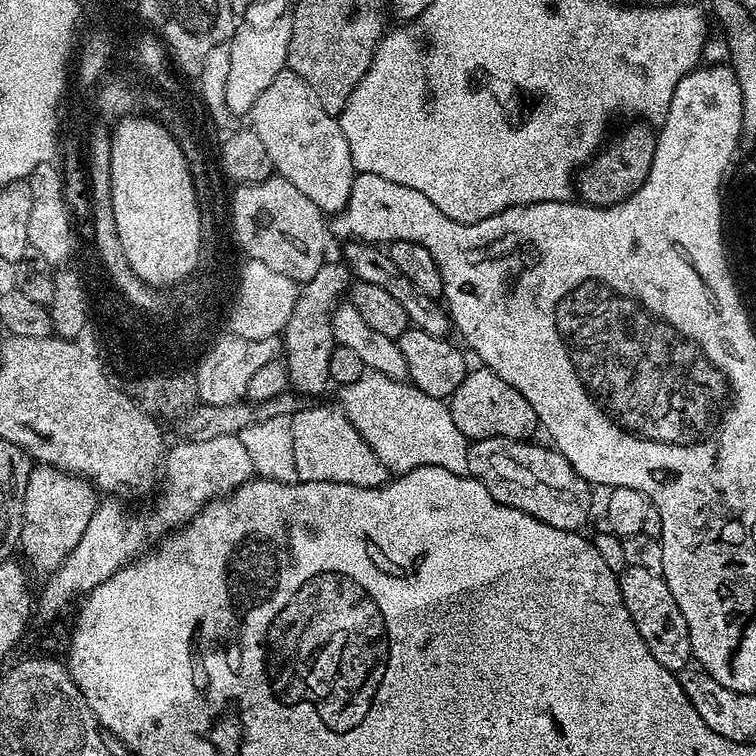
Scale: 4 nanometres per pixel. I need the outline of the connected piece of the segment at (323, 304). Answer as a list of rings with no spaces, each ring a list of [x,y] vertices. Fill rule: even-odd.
[[[326,262],[314,274],[314,278],[303,281],[299,289],[290,322],[286,322],[282,333],[283,351],[288,356],[286,367],[289,385],[296,392],[309,398],[316,395],[330,384],[331,354],[337,343],[332,333],[332,310],[341,299],[340,292],[347,293],[354,276],[347,264],[343,262]]]

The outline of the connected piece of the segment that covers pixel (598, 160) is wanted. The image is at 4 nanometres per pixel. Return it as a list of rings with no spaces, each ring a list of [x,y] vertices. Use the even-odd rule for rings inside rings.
[[[647,125],[632,126],[611,140],[586,164],[577,175],[576,192],[583,203],[608,207],[626,199],[640,189],[653,165],[656,136]]]

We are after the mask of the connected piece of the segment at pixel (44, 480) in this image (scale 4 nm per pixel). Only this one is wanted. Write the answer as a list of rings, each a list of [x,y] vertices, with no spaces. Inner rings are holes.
[[[37,463],[26,482],[24,525],[20,527],[19,547],[28,551],[27,567],[42,574],[55,571],[82,538],[97,505],[98,492],[91,480]]]

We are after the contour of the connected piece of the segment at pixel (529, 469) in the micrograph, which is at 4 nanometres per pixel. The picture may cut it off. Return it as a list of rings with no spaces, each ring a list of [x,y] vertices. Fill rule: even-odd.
[[[501,436],[473,440],[466,454],[467,475],[482,482],[498,502],[514,510],[522,510],[522,514],[530,514],[538,518],[538,522],[546,522],[546,526],[580,532],[592,512],[593,485],[583,480],[555,447],[543,448],[532,443]]]

